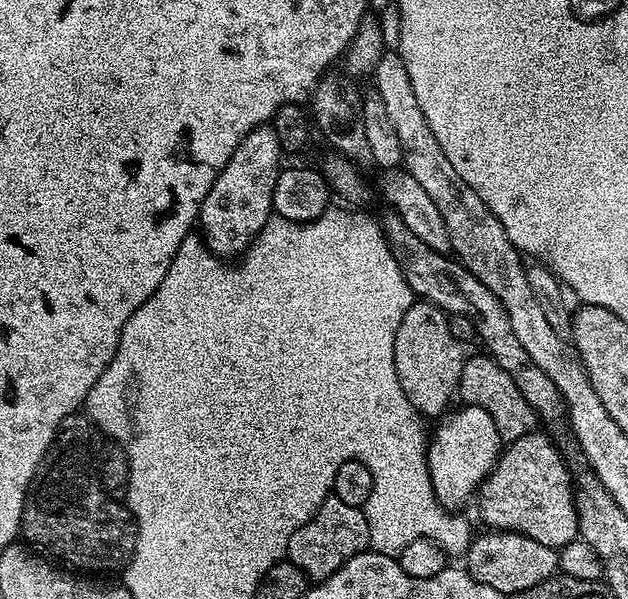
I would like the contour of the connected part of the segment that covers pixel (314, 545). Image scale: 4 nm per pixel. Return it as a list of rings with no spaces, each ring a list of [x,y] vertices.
[[[332,494],[325,502],[321,502],[315,517],[301,526],[293,541],[294,551],[290,553],[289,559],[292,564],[299,565],[300,570],[312,581],[328,580],[338,568],[349,562],[349,558],[368,551],[369,542],[369,526],[366,525],[364,509],[349,506]]]

